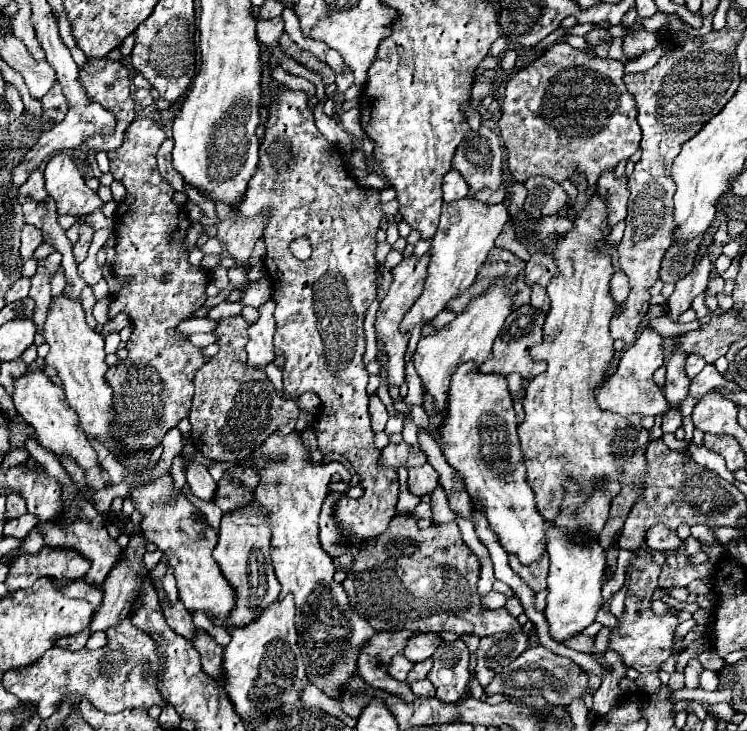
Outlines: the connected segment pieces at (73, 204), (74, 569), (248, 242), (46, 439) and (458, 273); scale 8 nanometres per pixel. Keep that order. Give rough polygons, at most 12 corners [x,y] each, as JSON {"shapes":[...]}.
{"shapes":[[[57,152],[45,166],[45,190],[59,214],[100,210],[118,206],[85,186],[73,158]],[[43,546],[13,560],[9,592],[41,576],[59,584],[85,576],[89,560],[71,548]],[[265,216],[225,220],[217,238],[225,252],[249,268]],[[43,372],[17,380],[13,402],[41,446],[73,458],[93,490],[103,468],[61,386]],[[443,204],[425,288],[399,326],[429,324],[475,282],[505,204]]]}

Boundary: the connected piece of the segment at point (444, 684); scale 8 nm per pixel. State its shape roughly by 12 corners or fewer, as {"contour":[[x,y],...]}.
{"contour":[[457,638],[433,654],[427,678],[441,702],[457,702],[469,682],[469,648]]}

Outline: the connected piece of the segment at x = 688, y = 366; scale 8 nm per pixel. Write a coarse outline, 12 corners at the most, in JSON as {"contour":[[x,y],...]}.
{"contour":[[687,356],[685,372],[695,378],[707,362],[701,356]]}

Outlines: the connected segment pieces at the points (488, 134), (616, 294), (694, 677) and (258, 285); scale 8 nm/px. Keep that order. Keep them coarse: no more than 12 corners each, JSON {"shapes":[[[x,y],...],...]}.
{"shapes":[[[485,126],[457,146],[453,168],[471,190],[503,186],[503,148]],[[623,272],[611,278],[611,298],[621,304],[629,294]],[[697,656],[687,662],[685,686],[699,686],[701,668]],[[268,278],[252,284],[240,300],[258,308],[273,295]]]}

